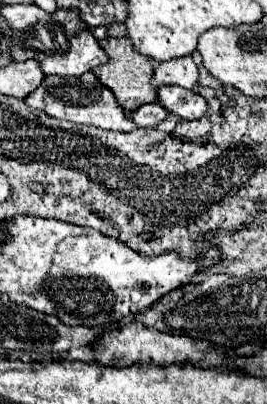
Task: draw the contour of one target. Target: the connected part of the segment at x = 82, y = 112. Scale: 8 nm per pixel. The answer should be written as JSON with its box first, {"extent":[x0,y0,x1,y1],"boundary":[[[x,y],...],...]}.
{"extent":[25,73,137,131],"boundary":[[[85,73],[81,77],[47,77],[37,91],[33,91],[25,103],[33,109],[39,109],[51,117],[67,119],[73,123],[85,123],[99,129],[113,129],[113,131],[133,131],[137,129],[135,123],[131,123],[129,115],[123,111],[121,105],[117,105],[117,99],[111,91],[107,91],[105,85],[97,81],[95,73]]]}

